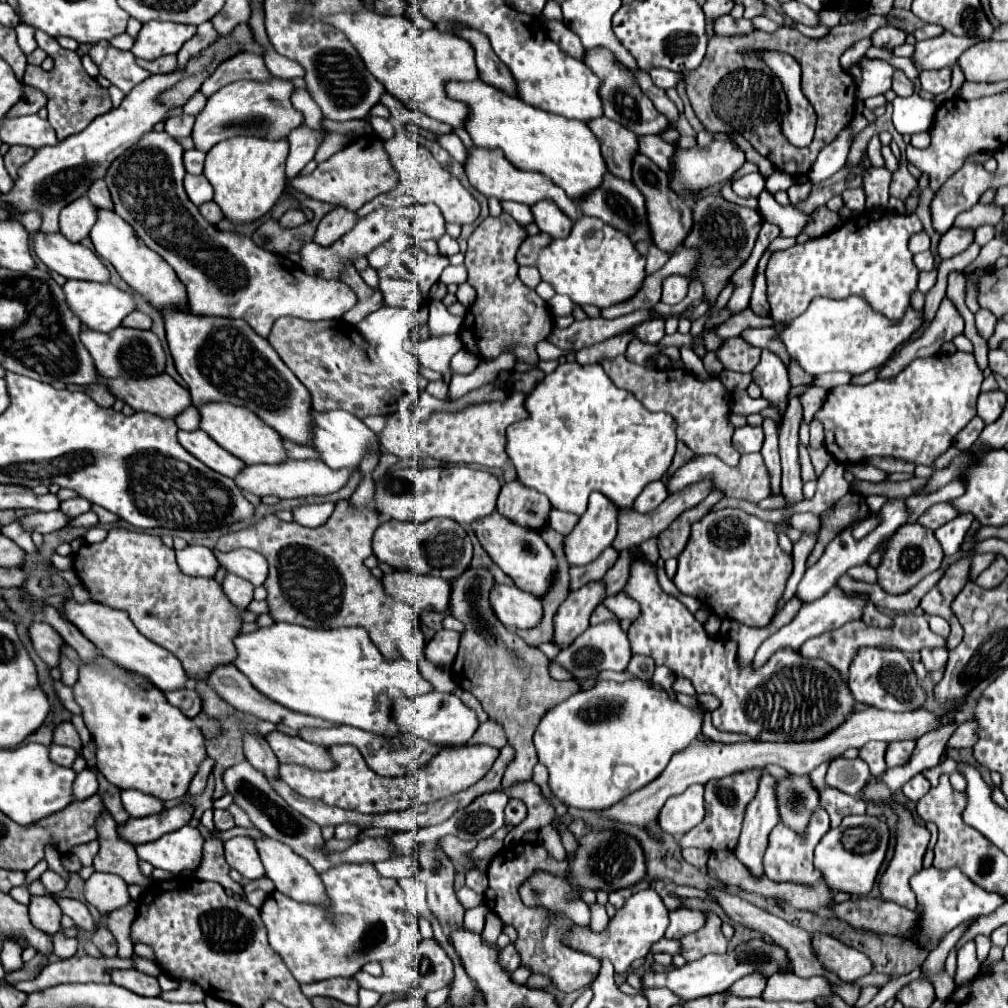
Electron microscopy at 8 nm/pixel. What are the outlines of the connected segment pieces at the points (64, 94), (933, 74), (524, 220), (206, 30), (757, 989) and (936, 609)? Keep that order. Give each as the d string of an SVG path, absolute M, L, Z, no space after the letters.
M34 29L34 37L38 41L38 47L44 49L54 59L54 69L45 71L41 66L28 64L24 73L24 83L40 89L42 93L48 93L48 105L46 105L48 121L54 127L58 141L64 141L68 135L82 131L96 115L102 115L108 109L112 109L112 99L108 95L108 89L100 87L96 79L84 71L76 51L62 49L54 37L48 37L38 29Z
M938 69L938 71L922 71L920 73L920 89L938 95L948 91L950 87L950 75L952 69Z
M504 201L500 203L502 205L502 211L512 215L520 225L528 225L532 221L532 213L528 209L528 205L520 205L520 203L510 203L510 201Z
M206 21L204 25L200 25L198 31L196 31L196 35L194 35L188 43L182 45L182 49L180 49L180 53L178 53L178 67L182 69L192 55L196 55L196 53L200 53L204 47L212 45L212 43L216 41L216 37L218 37L218 33L216 33L216 29L212 27L210 21Z
M750 973L750 977L742 977L730 987L730 993L738 997L760 997L766 987L766 977L760 977L760 973Z
M958 559L956 563L952 563L950 569L940 579L940 583L932 591L928 591L920 601L920 607L926 615L940 615L950 623L952 633L948 635L948 649L958 647L964 635L962 625L956 621L956 615L950 609L950 603L968 581L968 567L970 559Z

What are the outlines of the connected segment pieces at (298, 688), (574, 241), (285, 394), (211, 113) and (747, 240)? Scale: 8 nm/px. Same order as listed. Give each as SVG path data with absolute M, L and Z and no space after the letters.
M274 623L270 627L260 627L252 633L242 633L234 639L236 659L234 665L248 677L248 681L268 699L280 703L296 713L320 717L324 721L352 725L372 733L398 735L398 727L390 717L390 705L396 697L418 697L432 691L432 685L418 673L418 667L406 659L386 661L376 645L370 641L362 627L342 627L342 629L308 629L294 623Z
M578 213L570 237L550 241L536 261L542 281L550 283L556 293L568 295L576 305L596 305L600 309L630 299L644 281L646 259L634 249L626 233L612 229L596 217Z
M166 309L166 339L176 369L192 393L192 405L232 403L250 409L266 425L276 429L282 439L310 445L314 435L312 405L308 389L286 367L272 345L242 319L196 317L190 311Z
M270 79L266 83L236 81L222 87L212 97L208 97L206 107L196 115L196 123L192 129L194 147L206 153L218 141L234 135L254 135L266 139L288 137L290 129L302 125L304 121L302 113L296 111L290 103L292 89L292 83L286 79Z
M708 195L708 197L696 201L692 211L694 211L694 227L684 241L684 247L696 247L702 251L702 261L700 261L694 277L698 277L704 283L704 287L706 287L704 297L708 297L710 305L712 305L716 301L718 293L730 281L732 273L750 257L758 231L762 227L762 217L756 209L728 203L720 195Z

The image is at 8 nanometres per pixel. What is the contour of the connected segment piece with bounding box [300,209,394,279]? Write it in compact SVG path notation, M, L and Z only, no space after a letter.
M376 209L370 215L362 217L352 231L348 231L344 237L340 237L334 245L330 245L328 249L322 249L316 243L306 243L300 249L300 267L304 269L304 273L308 275L316 275L322 279L340 279L340 269L344 269L344 265L354 263L358 257L366 257L370 251L374 251L378 245L382 245L384 241L388 241L392 237L394 229L390 227L390 223L386 223L384 219L384 209Z

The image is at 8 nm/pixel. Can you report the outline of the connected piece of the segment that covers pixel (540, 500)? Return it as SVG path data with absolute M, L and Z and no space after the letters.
M518 481L502 485L498 497L498 513L508 521L532 531L542 531L544 527L548 527L550 511L550 501L538 491L528 489Z

